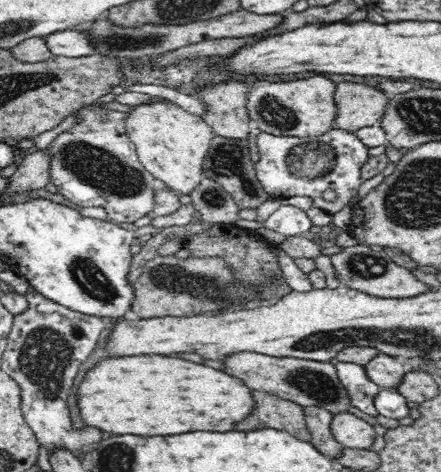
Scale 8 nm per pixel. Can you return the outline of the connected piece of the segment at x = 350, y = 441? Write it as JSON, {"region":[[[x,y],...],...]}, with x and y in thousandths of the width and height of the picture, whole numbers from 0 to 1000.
{"region":[[[789,871],[757,875],[746,909],[776,949],[832,951],[853,924],[844,900]]]}

